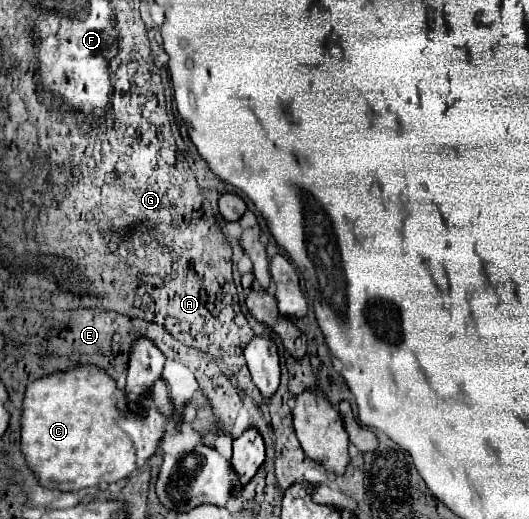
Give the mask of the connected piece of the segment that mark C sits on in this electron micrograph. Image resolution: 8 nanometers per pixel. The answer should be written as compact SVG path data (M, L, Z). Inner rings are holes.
M83 364L83 366L73 368L73 370L49 374L49 376L43 376L43 378L31 382L31 384L27 386L25 400L23 400L23 414L21 414L21 434L23 434L23 438L21 438L21 448L23 448L23 454L25 454L25 458L27 458L29 466L31 466L31 470L37 474L39 482L41 482L43 486L47 486L47 488L57 488L57 490L63 490L63 492L77 492L77 490L81 490L81 488L97 486L99 482L117 482L117 480L121 480L121 478L127 478L127 476L129 476L131 472L135 472L137 468L146 465L145 454L149 454L149 452L147 452L145 446L147 446L147 444L151 446L151 440L145 440L145 438L143 438L143 434L141 434L141 430L139 430L139 424L133 422L133 416L145 420L145 418L147 418L147 410L145 410L145 417L127 412L129 412L129 410L127 410L127 394L117 388L115 380L113 380L105 370L101 370L101 368L93 366L93 364Z

